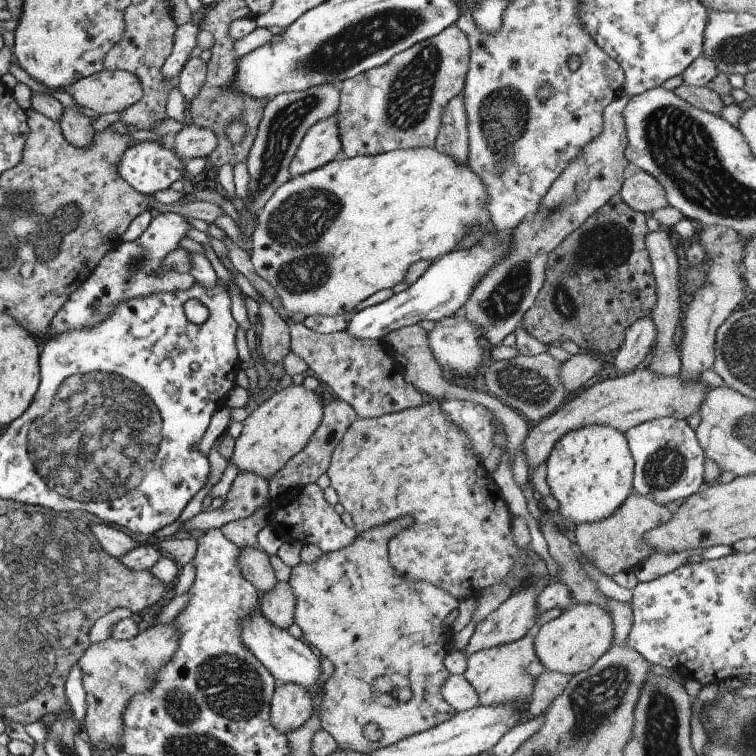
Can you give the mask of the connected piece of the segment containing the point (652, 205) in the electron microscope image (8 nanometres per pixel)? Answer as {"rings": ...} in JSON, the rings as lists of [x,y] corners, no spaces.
{"rings":[[[642,170],[634,172],[630,178],[623,181],[619,196],[634,211],[646,214],[668,205],[664,188],[656,178]]]}

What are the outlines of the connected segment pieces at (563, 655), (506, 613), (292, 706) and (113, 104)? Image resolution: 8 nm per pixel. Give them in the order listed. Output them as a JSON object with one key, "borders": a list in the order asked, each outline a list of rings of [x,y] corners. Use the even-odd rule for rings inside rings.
{"borders":[[[[576,605],[539,628],[533,648],[545,670],[576,675],[592,667],[613,645],[613,620],[595,605]]],[[[541,579],[534,585],[529,585],[524,591],[514,594],[510,599],[507,599],[495,612],[492,612],[485,620],[478,623],[476,631],[472,634],[472,638],[470,638],[470,643],[463,650],[465,656],[468,658],[480,650],[506,645],[527,635],[534,624],[536,624],[537,597],[548,584],[555,581]]],[[[289,683],[276,687],[271,699],[273,728],[284,735],[300,729],[311,718],[313,700],[314,693],[299,685]]],[[[102,70],[77,81],[70,87],[76,106],[88,108],[99,115],[120,113],[142,100],[143,86],[136,74]]]]}

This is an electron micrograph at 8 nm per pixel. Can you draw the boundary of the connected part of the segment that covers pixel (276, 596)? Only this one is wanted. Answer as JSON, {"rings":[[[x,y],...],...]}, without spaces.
{"rings":[[[278,582],[272,591],[262,594],[260,602],[261,616],[270,625],[288,630],[295,623],[296,598],[288,582]]]}

